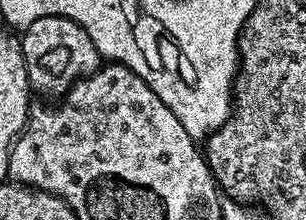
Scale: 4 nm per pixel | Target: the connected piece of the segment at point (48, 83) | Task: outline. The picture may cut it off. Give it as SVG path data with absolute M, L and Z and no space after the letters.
M39 16L30 26L24 27L22 34L25 35L20 35L19 41L29 85L36 93L37 90L41 93L38 95L60 99L80 78L89 77L102 65L103 59L95 44L91 44L91 36L87 36L75 20L63 16Z

